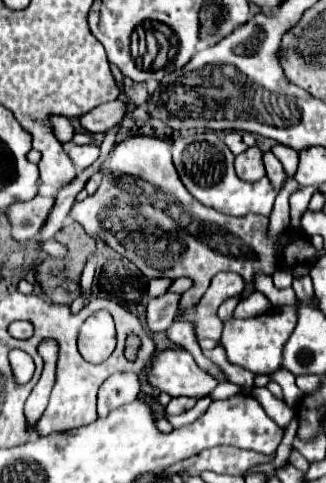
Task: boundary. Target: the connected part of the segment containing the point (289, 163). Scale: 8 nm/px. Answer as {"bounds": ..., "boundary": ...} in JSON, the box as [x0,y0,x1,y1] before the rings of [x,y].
{"bounds":[272,143,298,177],"boundary":[[[276,143],[272,147],[272,153],[278,157],[278,161],[282,163],[284,171],[288,177],[294,177],[296,173],[296,167],[298,167],[298,151],[290,149],[288,145],[282,145],[282,143]]]}

